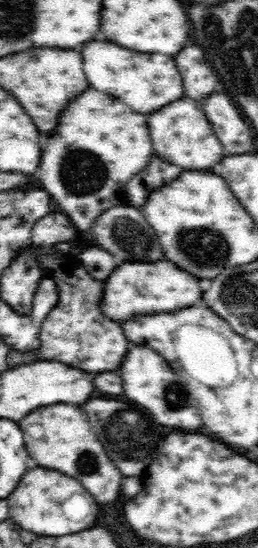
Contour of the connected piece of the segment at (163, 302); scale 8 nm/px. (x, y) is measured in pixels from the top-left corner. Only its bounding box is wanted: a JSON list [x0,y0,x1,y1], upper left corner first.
[99,260,203,324]

